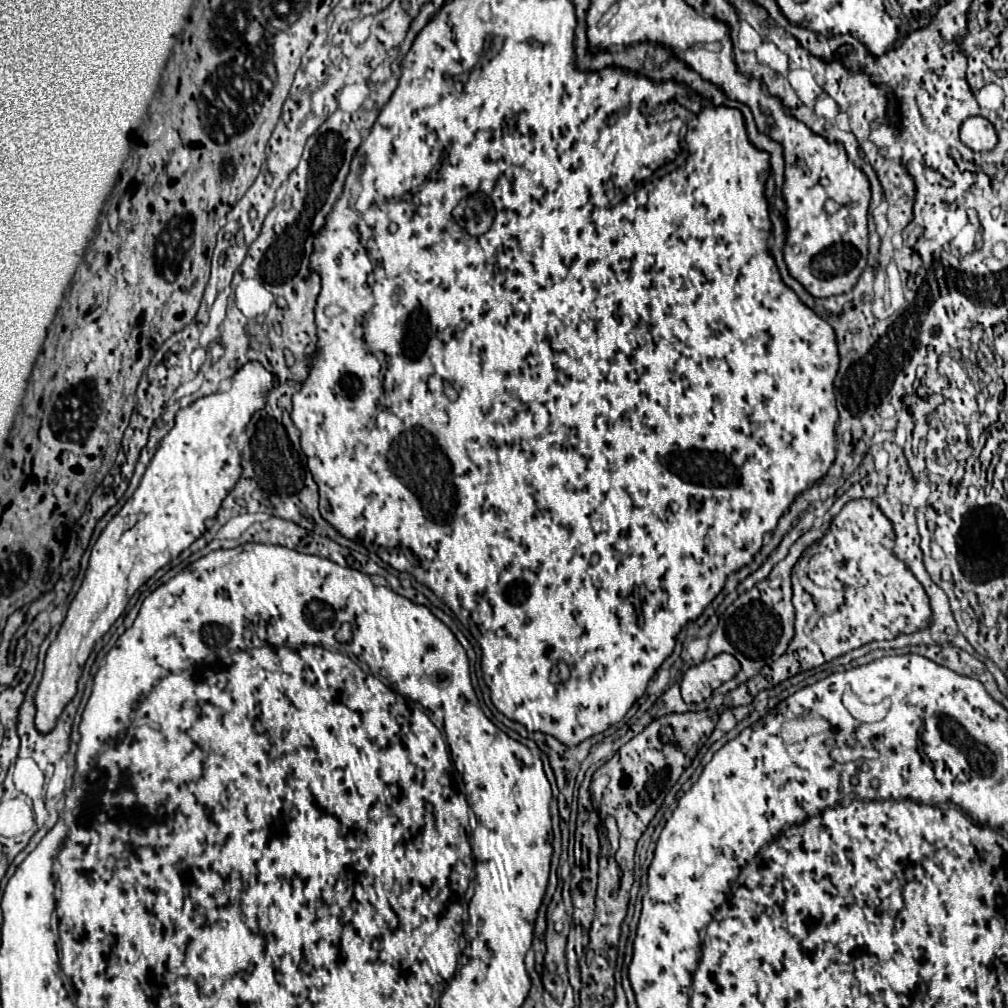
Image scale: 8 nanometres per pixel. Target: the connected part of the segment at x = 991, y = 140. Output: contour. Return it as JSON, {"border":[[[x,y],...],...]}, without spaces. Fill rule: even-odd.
{"border":[[[971,117],[961,123],[961,141],[973,151],[991,151],[997,145],[997,133],[985,117]]]}

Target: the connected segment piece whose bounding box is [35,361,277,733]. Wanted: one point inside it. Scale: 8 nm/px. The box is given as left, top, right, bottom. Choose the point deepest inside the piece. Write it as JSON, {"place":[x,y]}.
{"place":[196,465]}

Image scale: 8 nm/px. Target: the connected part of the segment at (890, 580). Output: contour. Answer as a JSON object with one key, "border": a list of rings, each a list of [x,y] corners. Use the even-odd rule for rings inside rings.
{"border":[[[869,499],[849,501],[849,505],[845,505],[841,513],[833,517],[829,531],[819,541],[809,545],[797,561],[797,567],[793,567],[791,583],[793,607],[797,615],[795,637],[791,639],[785,655],[781,655],[781,659],[773,661],[771,665],[765,665],[747,683],[741,683],[737,689],[729,691],[725,695],[727,707],[749,705],[759,691],[771,689],[797,673],[829,663],[831,659],[841,657],[865,643],[893,639],[901,633],[913,633],[929,623],[929,597],[913,573],[903,565],[903,561],[899,561],[889,549],[881,545],[885,535],[893,535],[893,525]],[[803,577],[811,579],[819,587],[833,587],[843,595],[841,607],[837,611],[819,615],[815,627],[809,629],[807,625],[815,613],[815,601],[811,593],[803,589]]]}

